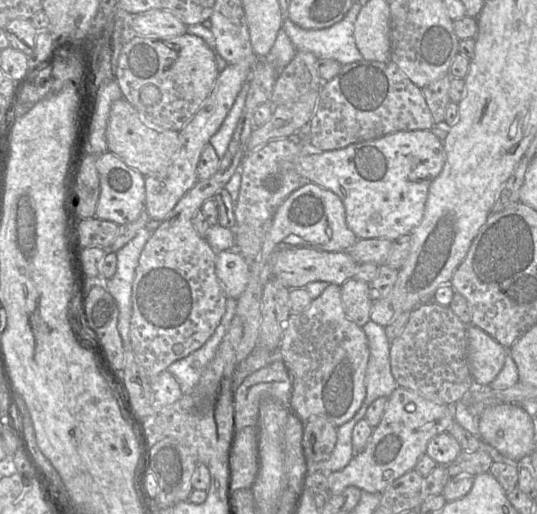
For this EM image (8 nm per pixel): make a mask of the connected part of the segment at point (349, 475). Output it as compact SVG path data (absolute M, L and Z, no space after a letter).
M398 386L387 398L380 423L374 427L365 448L356 452L343 469L326 475L330 493L339 494L348 486L356 486L370 493L382 493L394 480L415 468L419 457L426 453L432 437L449 431L455 421L453 405L436 403Z

